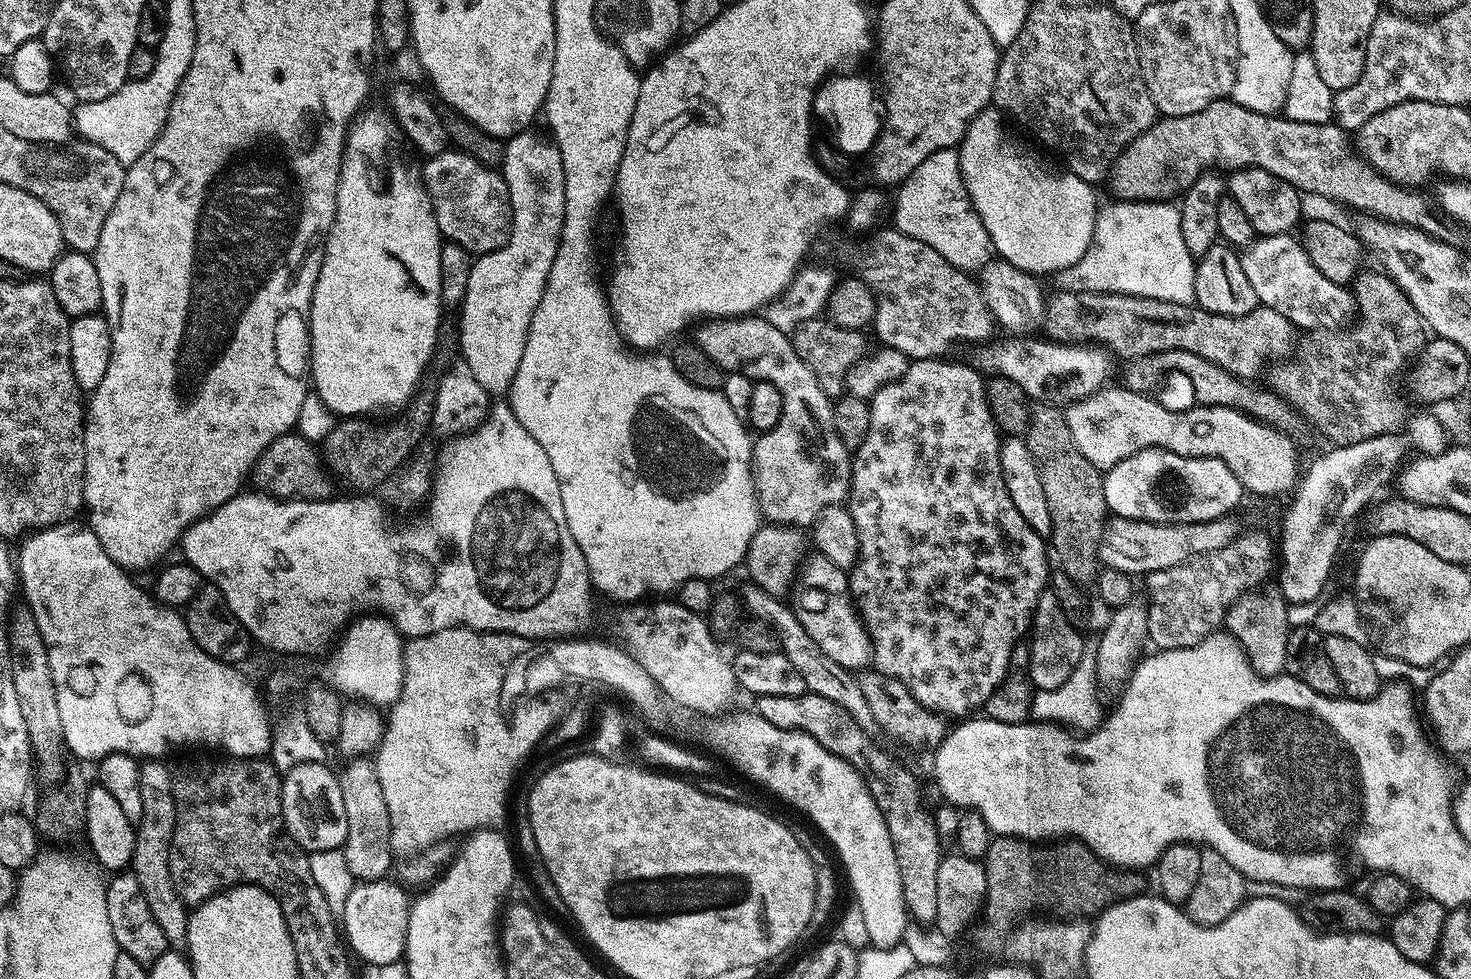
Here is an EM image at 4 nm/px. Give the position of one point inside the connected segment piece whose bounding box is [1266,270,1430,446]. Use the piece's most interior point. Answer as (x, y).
(1338, 381)

